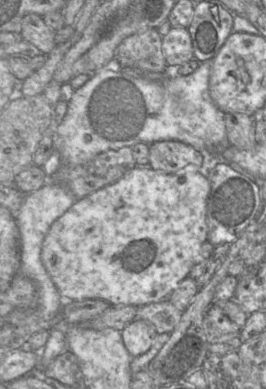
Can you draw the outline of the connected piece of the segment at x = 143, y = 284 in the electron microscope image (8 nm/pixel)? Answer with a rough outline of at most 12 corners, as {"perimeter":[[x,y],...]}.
{"perimeter":[[136,166],[49,228],[63,300],[166,299],[207,241],[210,182]]}

